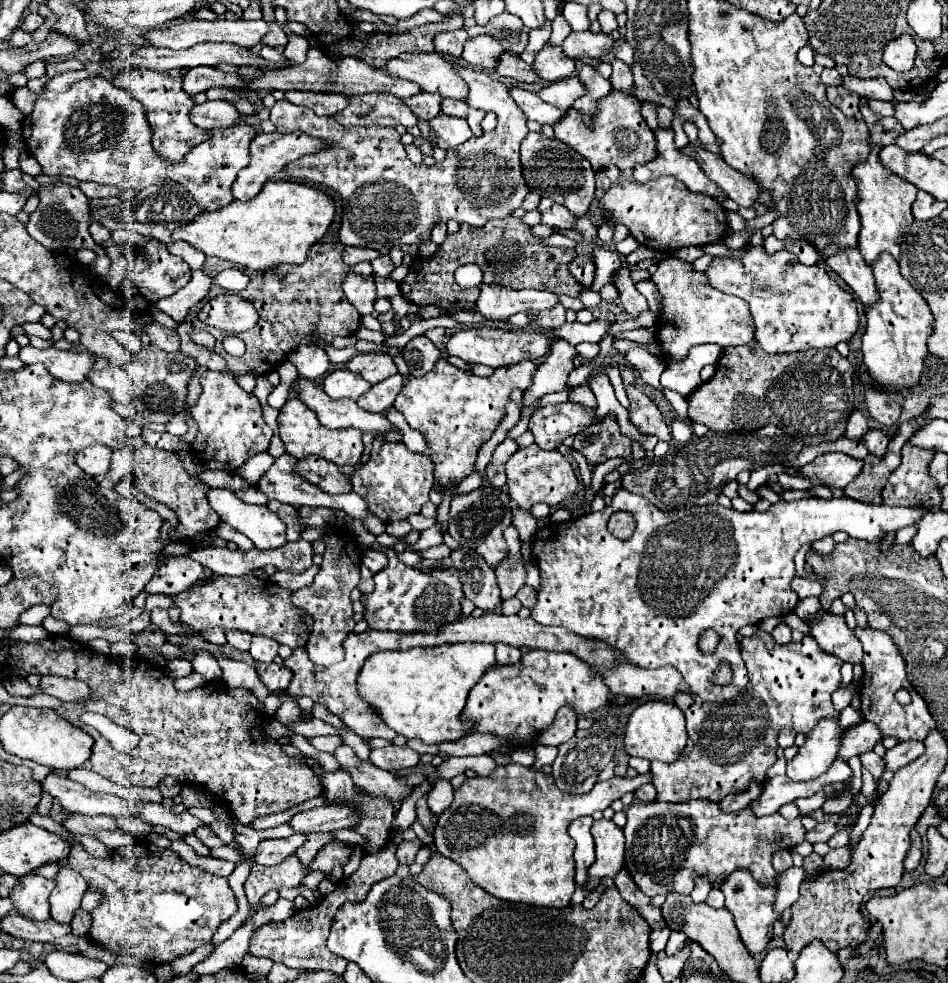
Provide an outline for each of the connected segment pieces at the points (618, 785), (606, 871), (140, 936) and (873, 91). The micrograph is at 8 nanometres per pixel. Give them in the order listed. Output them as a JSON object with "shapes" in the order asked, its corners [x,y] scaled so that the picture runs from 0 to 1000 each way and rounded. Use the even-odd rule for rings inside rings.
{"shapes":[[[[549,777],[523,779],[517,789],[492,791],[489,798],[479,804],[477,818],[462,832],[458,859],[466,871],[483,877],[494,887],[500,899],[504,899],[515,909],[527,916],[551,918],[559,922],[597,924],[608,905],[603,873],[605,855],[599,850],[599,840],[612,830],[624,830],[629,824],[639,824],[648,814],[656,812],[656,808],[671,806],[681,796],[686,796],[686,787],[673,787],[671,791],[648,789],[641,796],[629,796],[622,808],[601,810],[586,802],[584,791],[580,787],[565,785]]],[[[631,834],[624,840],[629,859],[629,877],[622,893],[648,893],[658,881],[658,848],[646,834]]],[[[146,856],[139,861],[129,861],[116,865],[112,873],[95,871],[86,859],[78,859],[72,871],[72,881],[82,885],[95,903],[101,903],[110,909],[108,920],[97,926],[97,944],[93,948],[110,964],[118,968],[141,970],[160,981],[175,981],[190,973],[205,968],[209,962],[215,962],[224,956],[228,944],[249,930],[251,920],[249,911],[237,892],[225,890],[215,883],[196,879],[192,873],[180,864],[171,864],[157,857]]],[[[890,77],[888,87],[903,94],[905,98],[914,98],[918,102],[943,102],[943,92],[937,87],[932,79],[922,79],[922,81],[907,81],[903,77]]]]}

